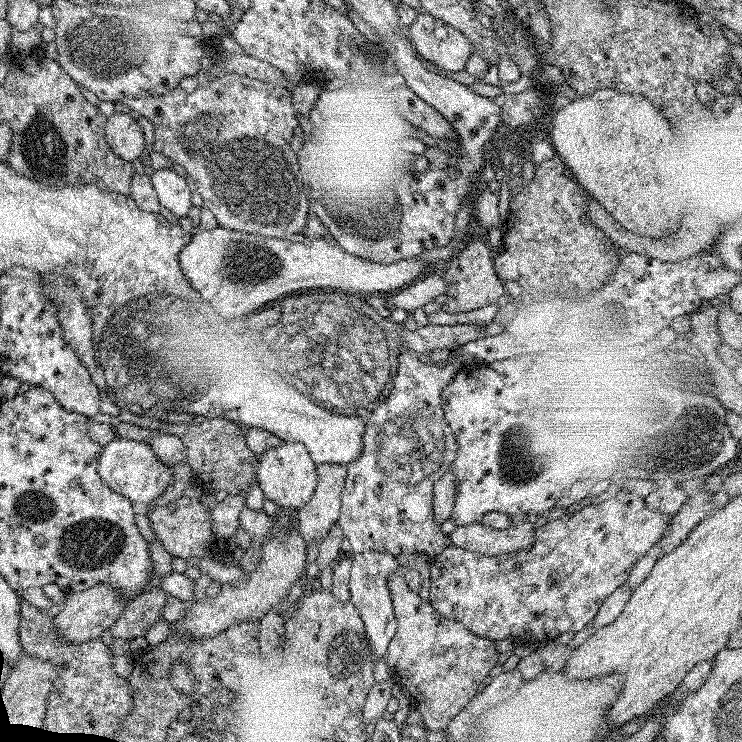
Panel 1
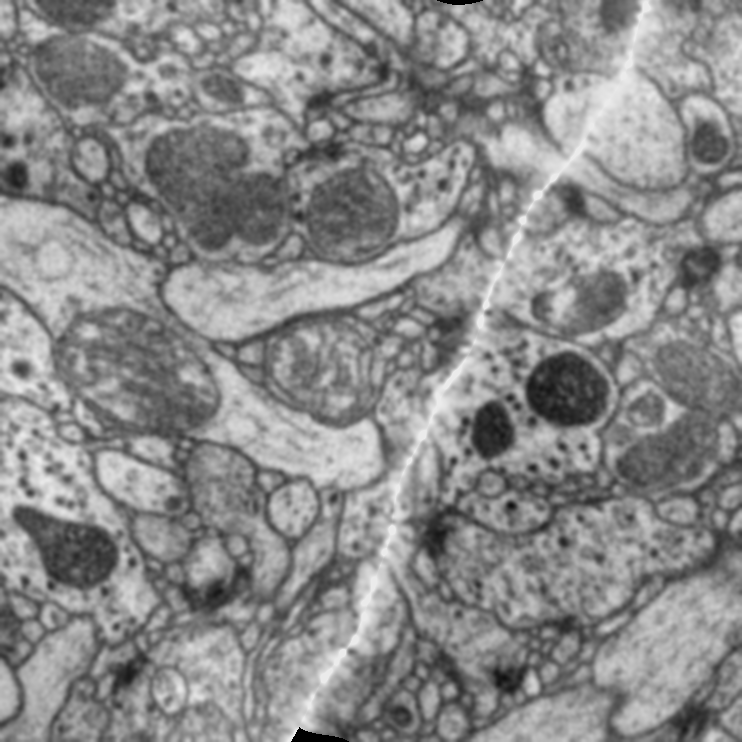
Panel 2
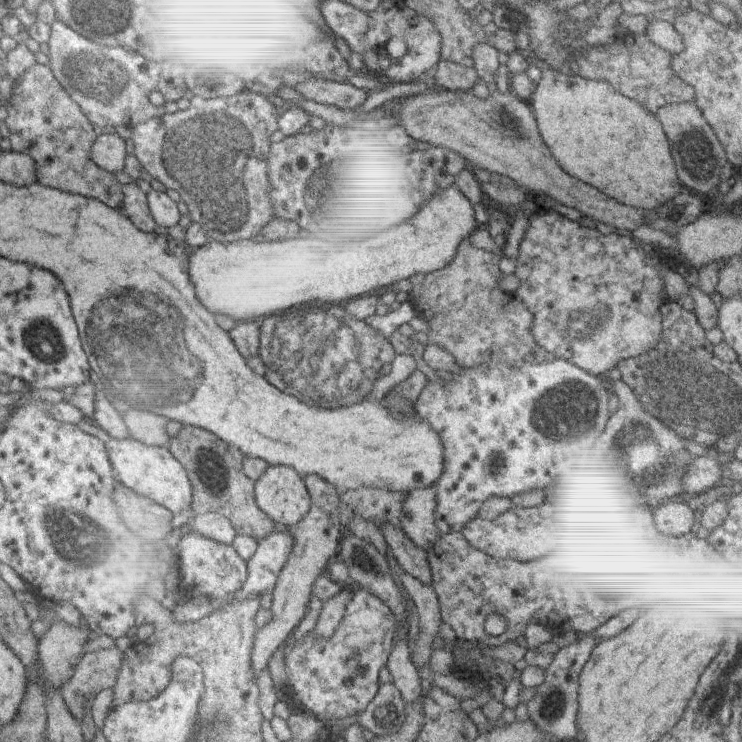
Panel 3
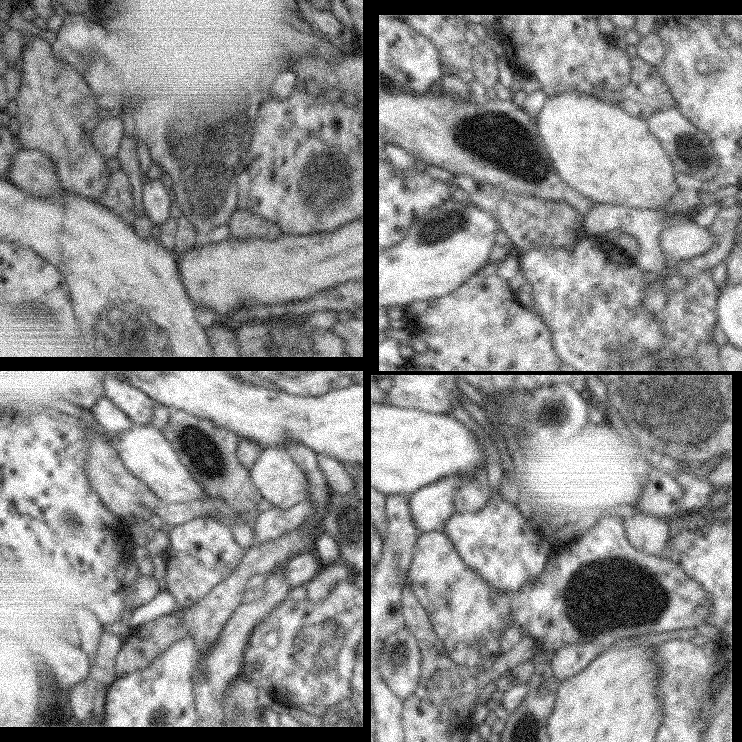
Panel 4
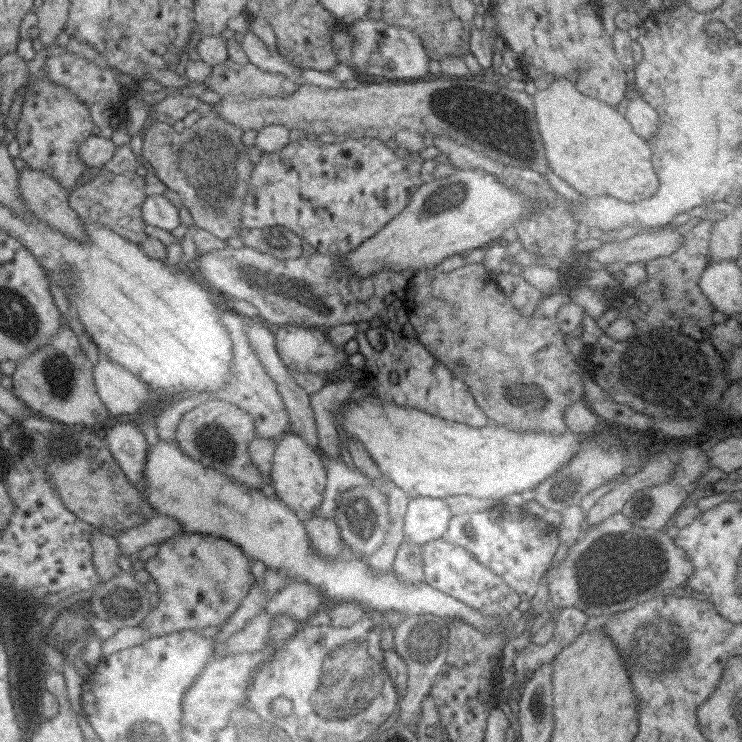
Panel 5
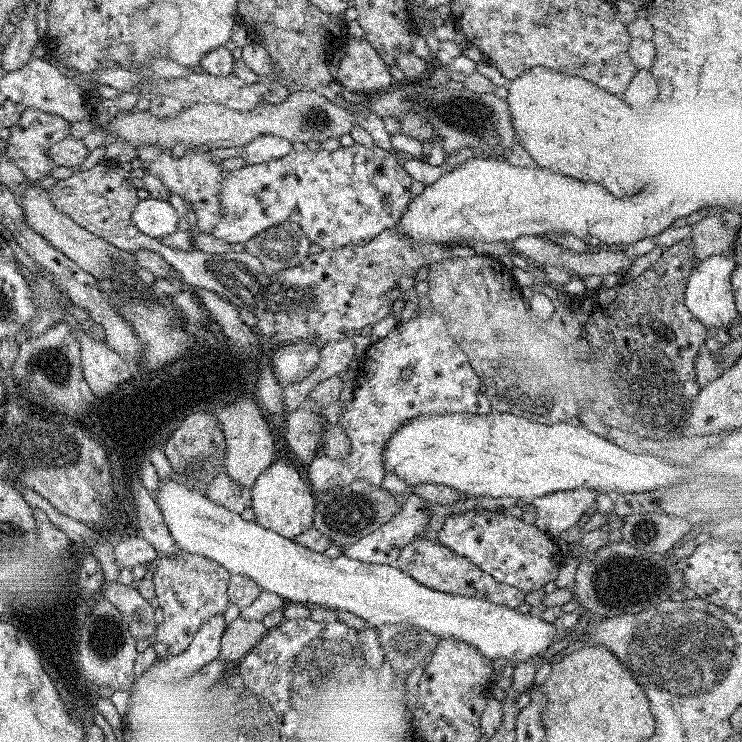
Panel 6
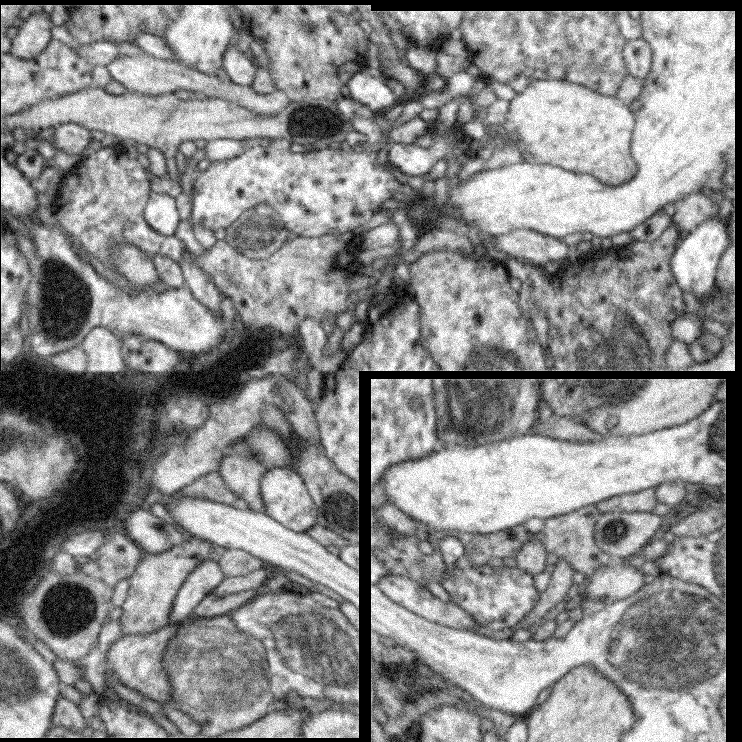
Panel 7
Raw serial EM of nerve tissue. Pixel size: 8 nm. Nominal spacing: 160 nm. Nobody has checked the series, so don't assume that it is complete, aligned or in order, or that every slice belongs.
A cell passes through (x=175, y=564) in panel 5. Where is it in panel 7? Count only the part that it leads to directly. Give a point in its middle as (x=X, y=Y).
(x=157, y=580)

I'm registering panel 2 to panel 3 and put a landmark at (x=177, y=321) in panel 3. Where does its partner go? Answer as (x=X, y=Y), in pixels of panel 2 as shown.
(x=168, y=342)

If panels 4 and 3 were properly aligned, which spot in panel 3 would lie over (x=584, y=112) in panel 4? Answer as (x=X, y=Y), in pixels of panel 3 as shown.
(x=582, y=96)

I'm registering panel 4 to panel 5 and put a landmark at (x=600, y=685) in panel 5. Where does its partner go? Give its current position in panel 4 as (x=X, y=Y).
(x=594, y=723)

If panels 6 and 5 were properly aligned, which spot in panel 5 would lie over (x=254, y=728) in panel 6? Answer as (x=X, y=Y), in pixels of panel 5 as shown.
(x=262, y=740)

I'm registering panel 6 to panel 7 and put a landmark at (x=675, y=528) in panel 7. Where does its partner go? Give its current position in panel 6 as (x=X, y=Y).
(x=693, y=540)

